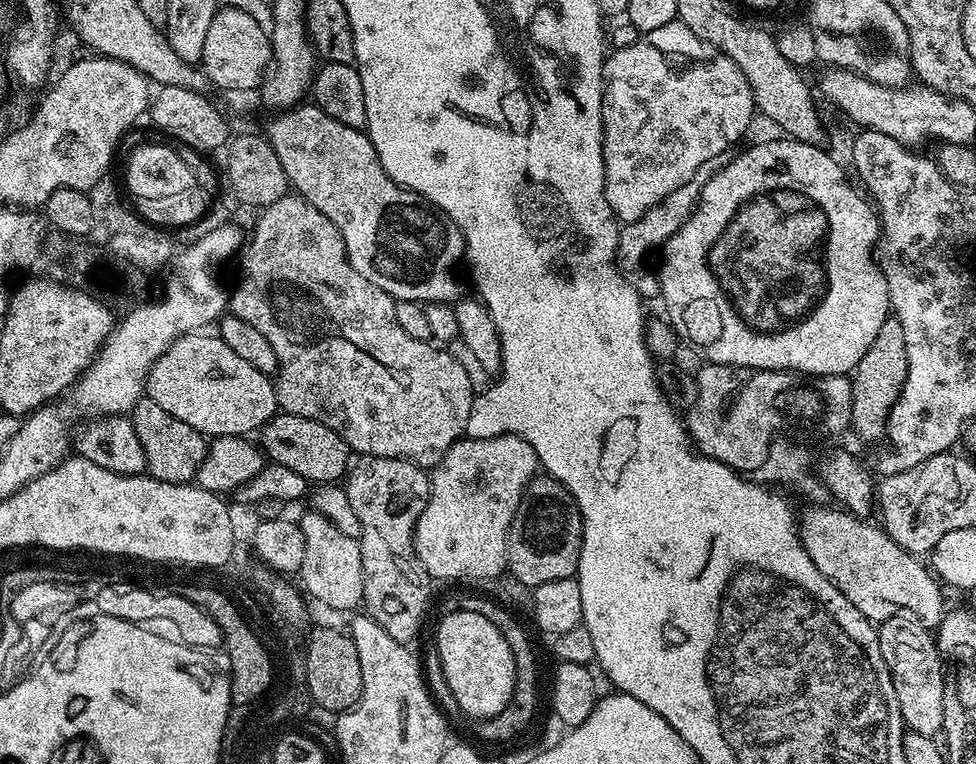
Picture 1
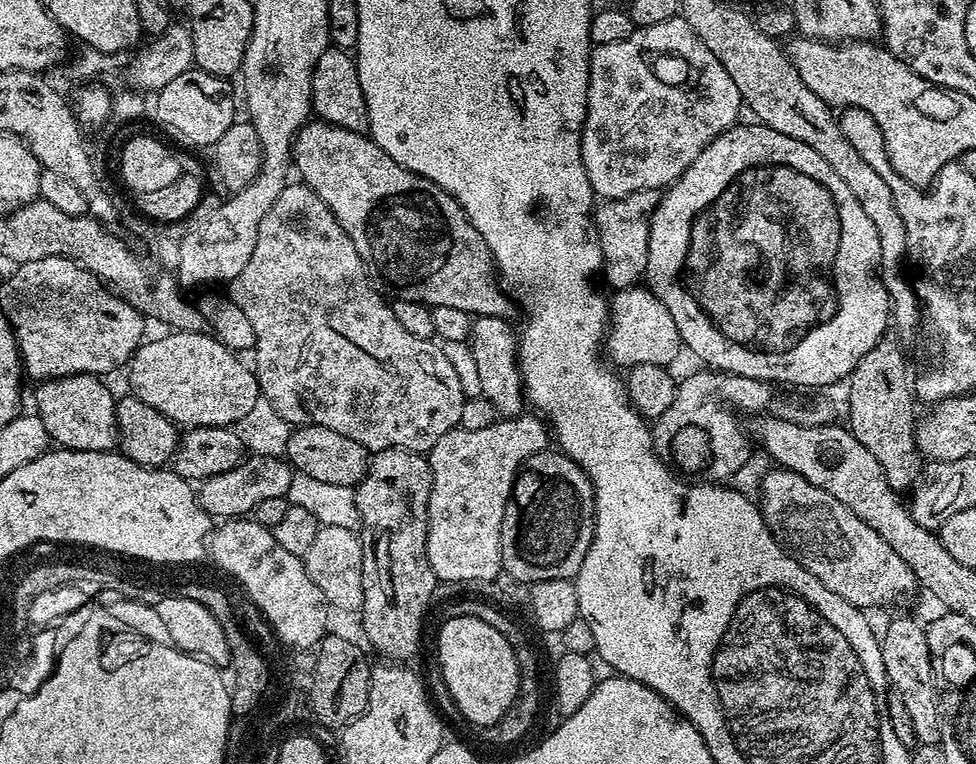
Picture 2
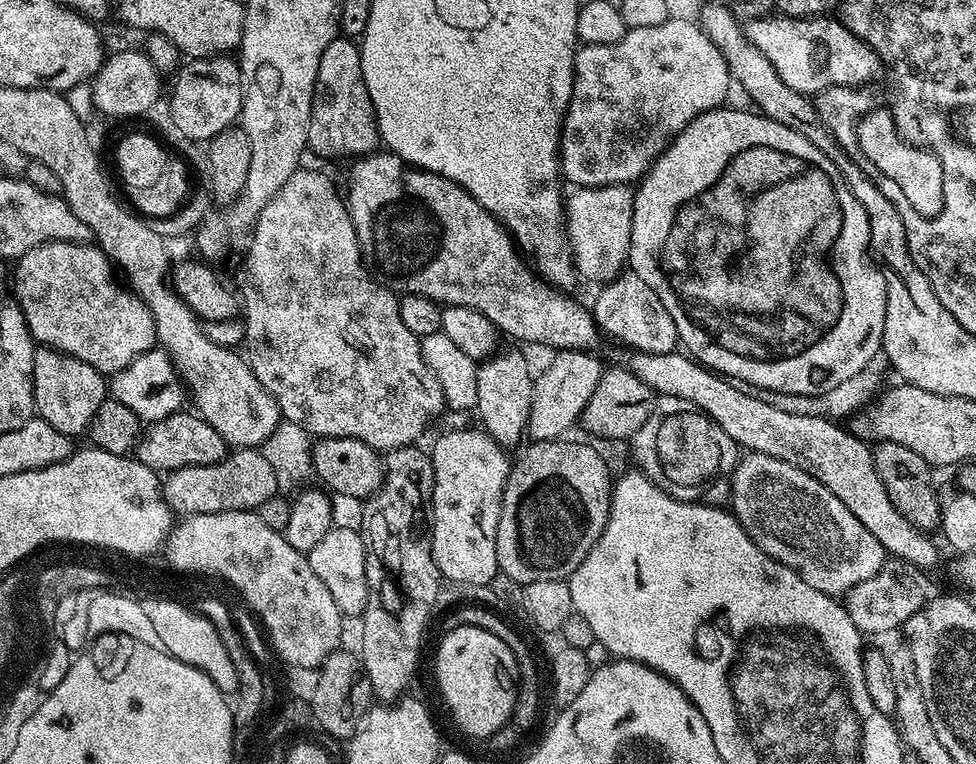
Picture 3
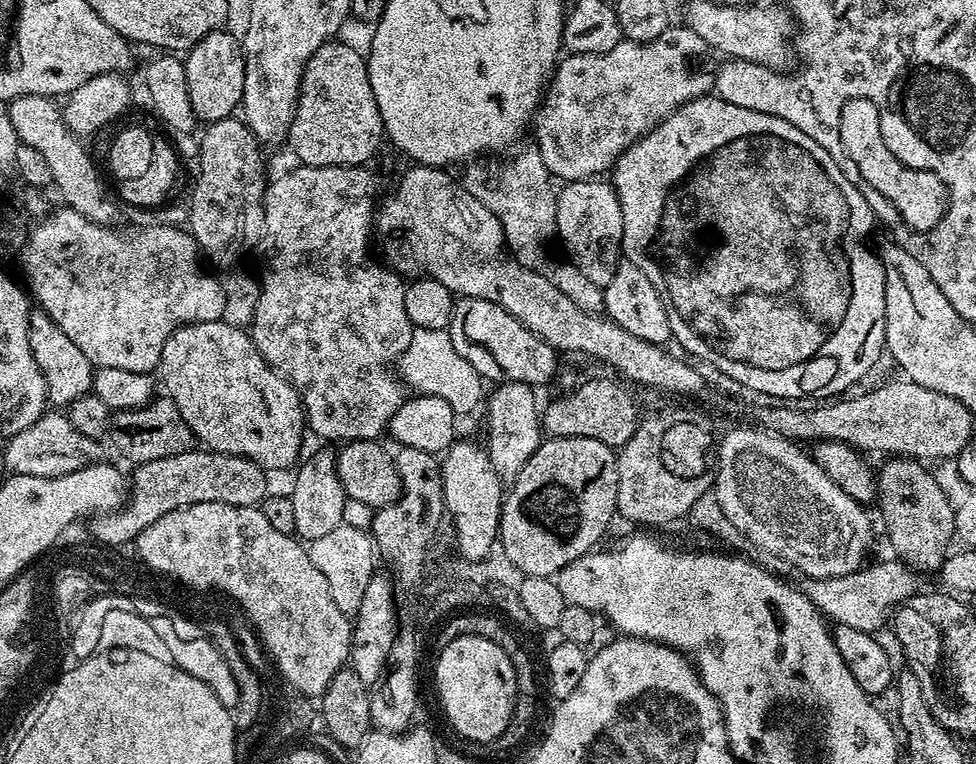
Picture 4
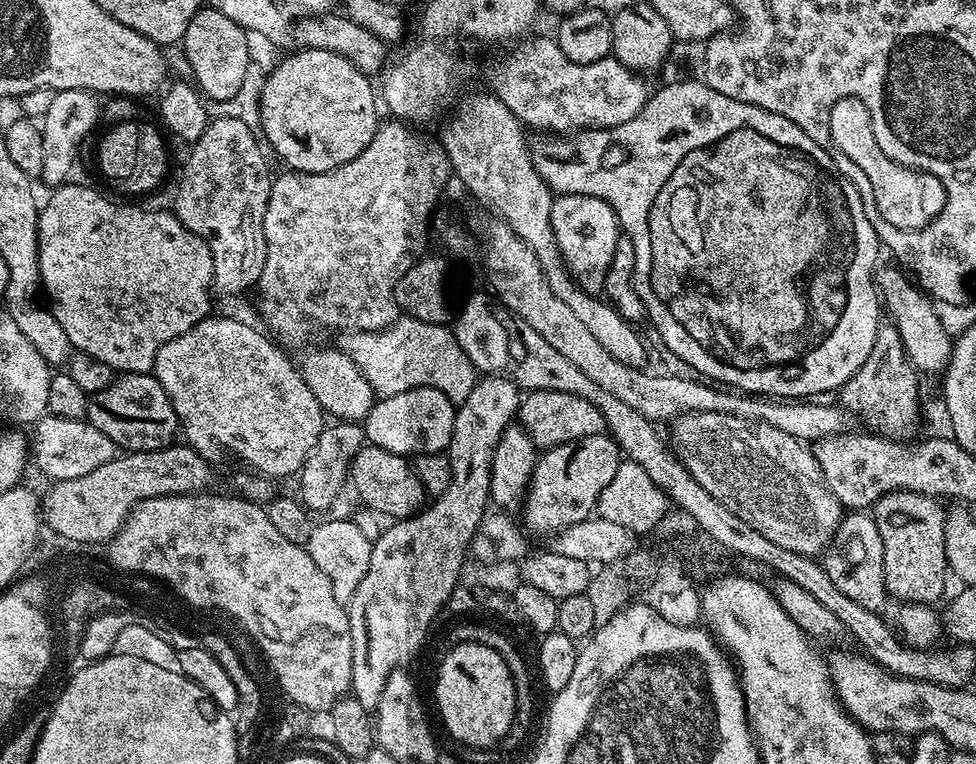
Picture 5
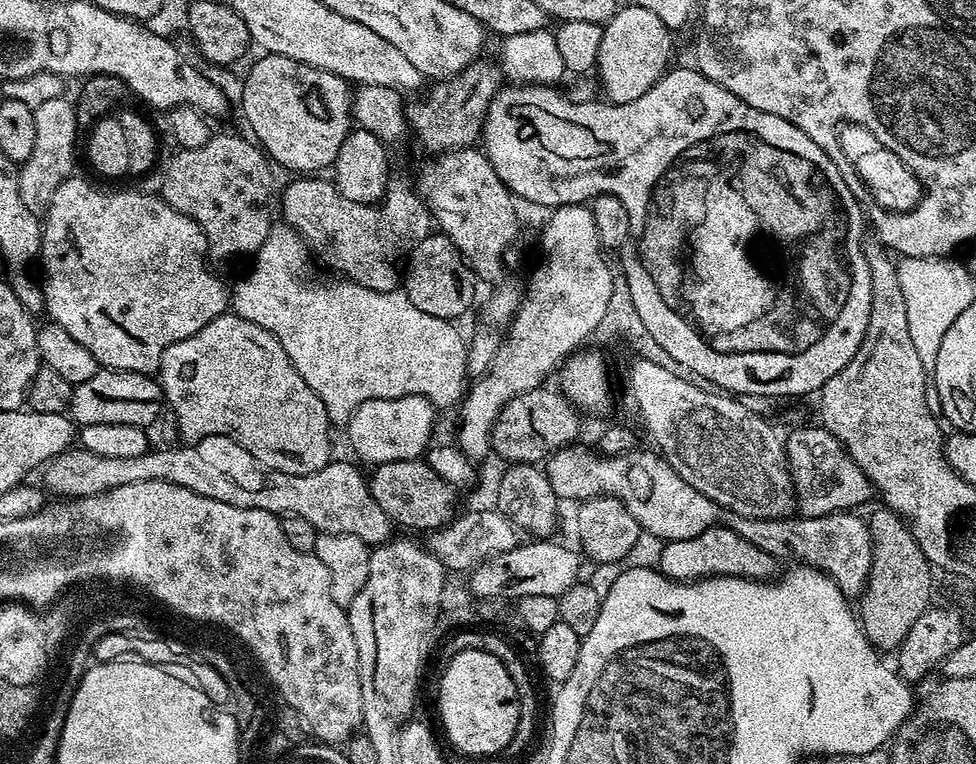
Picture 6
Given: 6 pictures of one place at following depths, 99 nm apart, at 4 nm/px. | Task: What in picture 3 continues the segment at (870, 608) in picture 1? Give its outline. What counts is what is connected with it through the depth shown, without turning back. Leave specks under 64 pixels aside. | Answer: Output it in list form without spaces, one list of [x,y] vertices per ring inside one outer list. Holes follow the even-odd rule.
[[[745,451],[736,461],[730,483],[730,511],[746,534],[770,558],[790,566],[810,582],[814,590],[840,598],[884,567],[886,553],[878,538],[826,486],[798,466],[782,462],[782,458],[770,458],[770,454]]]

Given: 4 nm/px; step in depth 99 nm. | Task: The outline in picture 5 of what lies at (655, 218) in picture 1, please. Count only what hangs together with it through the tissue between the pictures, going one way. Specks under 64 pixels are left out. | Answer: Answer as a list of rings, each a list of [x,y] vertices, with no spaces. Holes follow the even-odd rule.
[[[590,194],[557,195],[553,199],[552,209],[550,210],[550,226],[554,232],[560,257],[564,259],[564,264],[569,272],[572,273],[574,279],[590,293],[603,293],[604,279],[608,273],[610,262],[614,258],[614,250],[616,249],[618,238],[622,235],[614,209],[602,198],[591,196]]]

